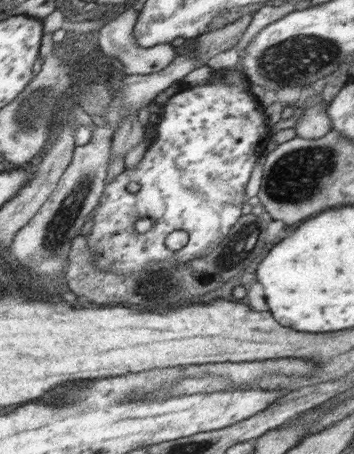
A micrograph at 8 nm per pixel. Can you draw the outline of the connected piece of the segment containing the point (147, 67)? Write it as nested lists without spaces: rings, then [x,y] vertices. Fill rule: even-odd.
[[[113,18],[99,29],[97,38],[100,52],[109,59],[117,59],[126,75],[155,73],[169,65],[182,51],[170,43],[137,47],[131,29],[133,23],[119,23],[119,19]]]

